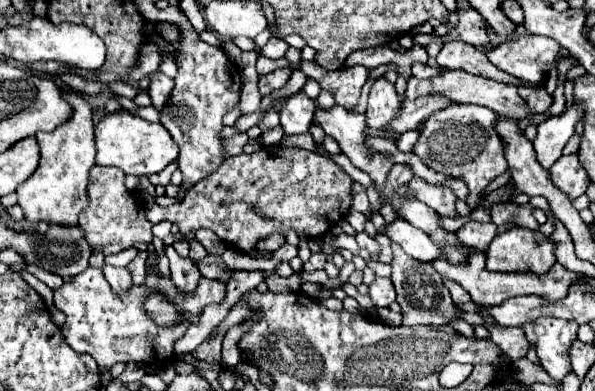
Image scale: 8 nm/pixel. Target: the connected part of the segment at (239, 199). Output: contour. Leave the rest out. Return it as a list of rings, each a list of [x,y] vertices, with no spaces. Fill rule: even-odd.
[[[263,147],[257,153],[251,155],[239,155],[227,159],[213,175],[207,175],[191,187],[183,199],[183,203],[173,203],[169,207],[149,205],[145,215],[151,223],[159,223],[169,219],[171,223],[179,225],[179,231],[183,239],[187,239],[191,229],[211,229],[221,241],[233,243],[241,251],[254,251],[256,245],[265,235],[281,231],[287,233],[289,229],[307,231],[309,237],[323,235],[331,229],[333,223],[345,217],[349,205],[351,205],[351,183],[353,179],[329,157],[321,157],[307,149],[291,149],[291,147]]]

